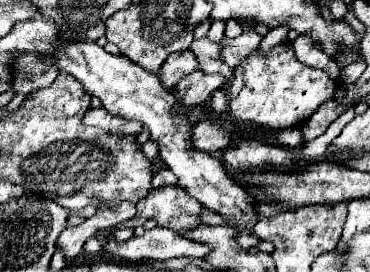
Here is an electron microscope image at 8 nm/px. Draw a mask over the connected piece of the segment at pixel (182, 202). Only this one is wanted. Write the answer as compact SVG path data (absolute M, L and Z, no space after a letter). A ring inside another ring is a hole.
M164 186L150 192L150 196L138 204L136 216L118 228L138 228L146 220L154 218L158 226L180 232L200 224L200 210L202 206L194 202L188 192L182 192L180 186Z

